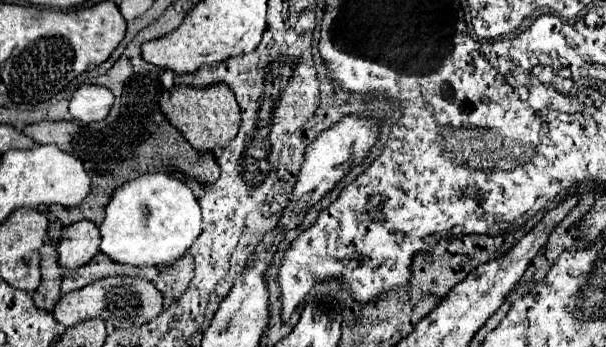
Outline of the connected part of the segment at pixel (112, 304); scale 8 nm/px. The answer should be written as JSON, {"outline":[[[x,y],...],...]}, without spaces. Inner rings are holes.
{"outline":[[[109,276],[105,280],[97,280],[93,284],[87,284],[85,288],[79,288],[75,292],[69,292],[61,296],[57,302],[53,314],[55,320],[63,326],[73,326],[77,322],[101,316],[107,324],[113,326],[141,326],[155,318],[163,308],[163,296],[157,290],[155,284],[151,284],[145,278],[131,278],[131,276]]]}

